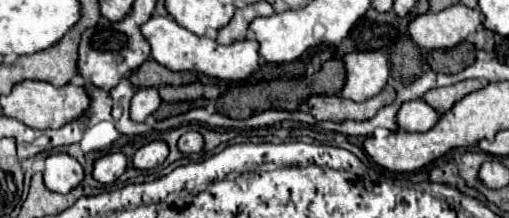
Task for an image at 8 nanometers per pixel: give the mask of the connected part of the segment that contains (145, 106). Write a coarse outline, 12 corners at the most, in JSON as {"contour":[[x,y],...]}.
{"contour":[[138,89],[130,119],[142,123],[160,107],[158,89]]}

